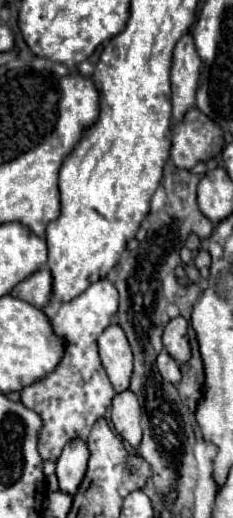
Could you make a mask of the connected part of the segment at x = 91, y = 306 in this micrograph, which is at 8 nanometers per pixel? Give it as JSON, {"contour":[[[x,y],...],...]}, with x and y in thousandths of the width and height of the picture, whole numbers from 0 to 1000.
{"contour":[[[442,537],[391,548],[322,579],[262,587],[236,614],[219,618],[227,641],[270,656],[279,668],[270,691],[210,726],[90,753],[90,776],[124,792],[159,795],[185,811],[167,834],[167,876],[185,888],[245,892],[279,857],[305,849],[339,846],[373,853],[399,819],[442,807],[459,784],[476,780],[476,768],[494,764],[494,753],[468,741],[468,730],[416,683],[416,649],[476,625],[494,602],[502,560],[459,537]]]}

